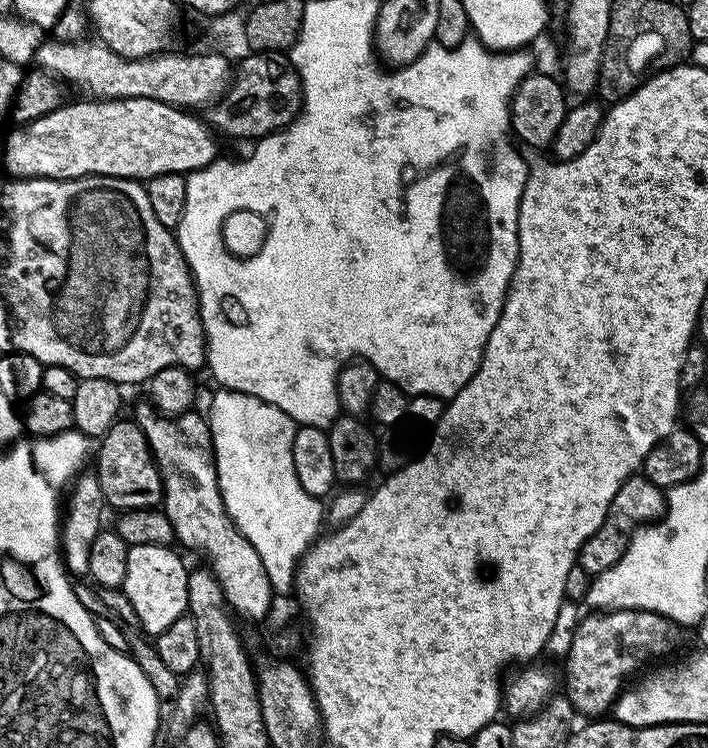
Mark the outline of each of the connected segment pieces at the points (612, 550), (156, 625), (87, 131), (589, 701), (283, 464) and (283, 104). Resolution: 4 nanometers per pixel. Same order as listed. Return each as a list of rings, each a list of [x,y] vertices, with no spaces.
[[[643,474],[624,480],[618,494],[614,494],[614,502],[610,502],[610,510],[606,510],[606,518],[602,518],[602,526],[598,526],[598,530],[594,530],[594,534],[590,534],[590,538],[586,538],[586,542],[580,548],[579,571],[584,571],[585,577],[591,578],[602,574],[602,570],[610,570],[610,566],[614,566],[614,562],[618,562],[622,554],[626,554],[626,546],[641,524],[659,520],[665,507],[665,489],[654,486],[654,482],[647,480]]]
[[[131,546],[126,558],[126,578],[122,590],[138,614],[138,625],[149,637],[156,637],[188,612],[187,580],[189,569],[172,553],[171,547]]]
[[[80,98],[77,104],[65,102],[42,118],[16,126],[4,140],[3,171],[12,178],[73,180],[83,176],[113,176],[146,182],[167,172],[196,172],[218,158],[213,129],[199,115],[150,98],[93,100]]]
[[[633,608],[613,612],[596,610],[588,615],[592,616],[586,617],[572,636],[562,684],[568,687],[567,698],[581,717],[600,718],[615,704],[629,681],[641,671],[639,668],[643,664],[659,656],[668,656],[679,646],[682,628],[662,614]]]
[[[228,388],[213,394],[206,419],[212,431],[216,477],[226,510],[250,546],[258,550],[273,593],[291,593],[300,557],[321,535],[320,523],[326,520],[321,497],[306,494],[294,470],[294,434],[298,425],[278,406]]]
[[[252,52],[241,64],[235,65],[232,83],[228,85],[223,98],[207,109],[206,120],[217,133],[241,136],[252,142],[261,136],[279,132],[291,120],[295,120],[303,102],[300,76],[285,53]]]

